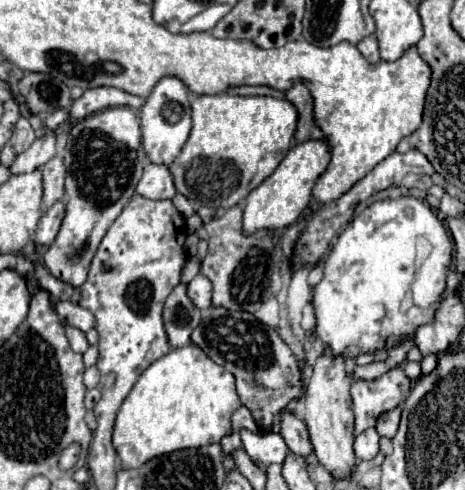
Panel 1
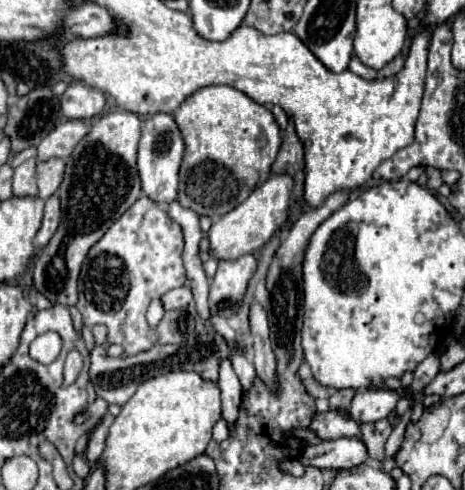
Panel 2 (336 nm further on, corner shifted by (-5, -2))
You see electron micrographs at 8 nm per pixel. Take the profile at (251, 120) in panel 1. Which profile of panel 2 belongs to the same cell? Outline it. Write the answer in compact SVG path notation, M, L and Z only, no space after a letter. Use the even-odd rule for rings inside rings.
M205 86L193 92L173 114L183 142L185 154L179 170L179 204L199 216L219 218L237 208L261 182L263 170L271 168L281 146L281 130L269 108L253 102L247 94L231 86Z

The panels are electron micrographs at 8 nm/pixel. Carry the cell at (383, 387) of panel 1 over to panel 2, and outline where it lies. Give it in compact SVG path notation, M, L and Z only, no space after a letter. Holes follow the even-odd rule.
M367 388L359 390L353 400L349 414L355 422L377 422L381 418L387 418L397 404L399 396L393 390L385 388Z

